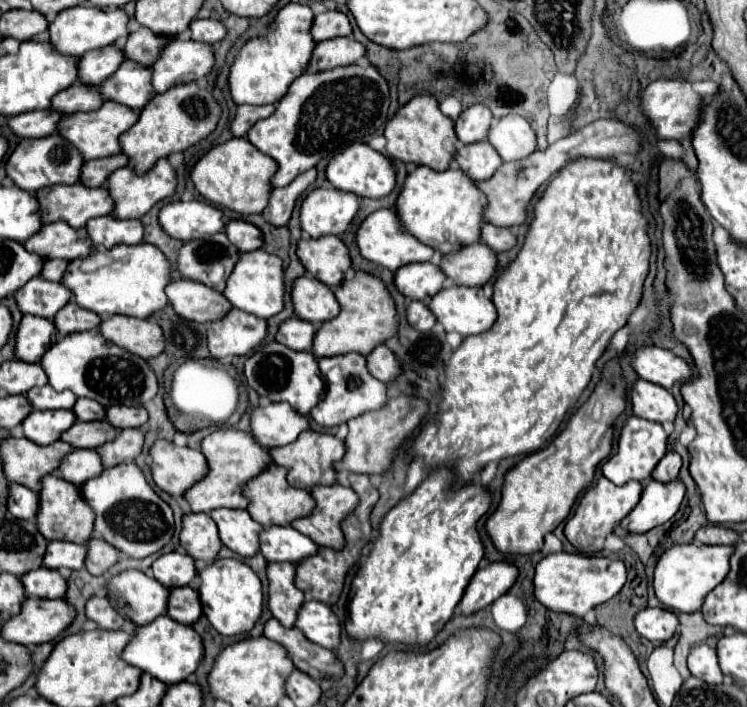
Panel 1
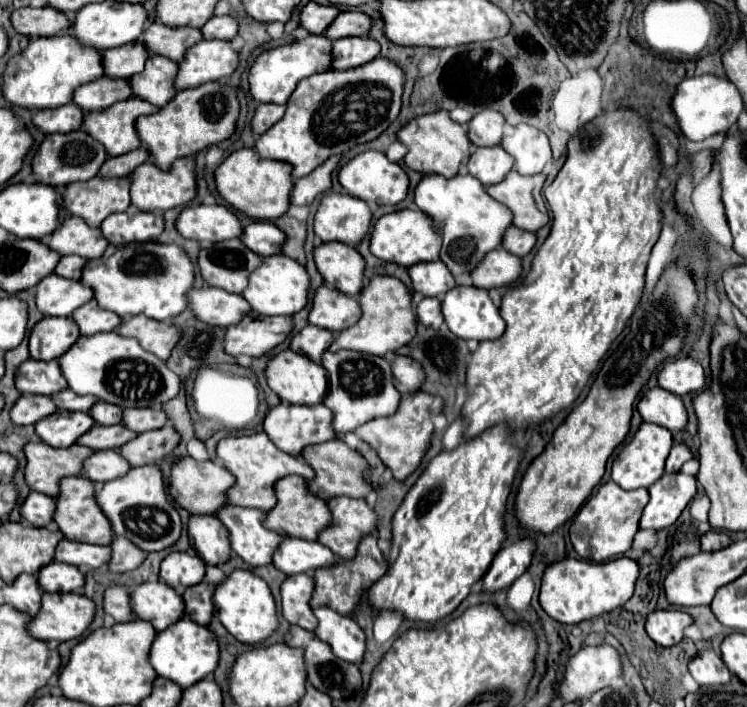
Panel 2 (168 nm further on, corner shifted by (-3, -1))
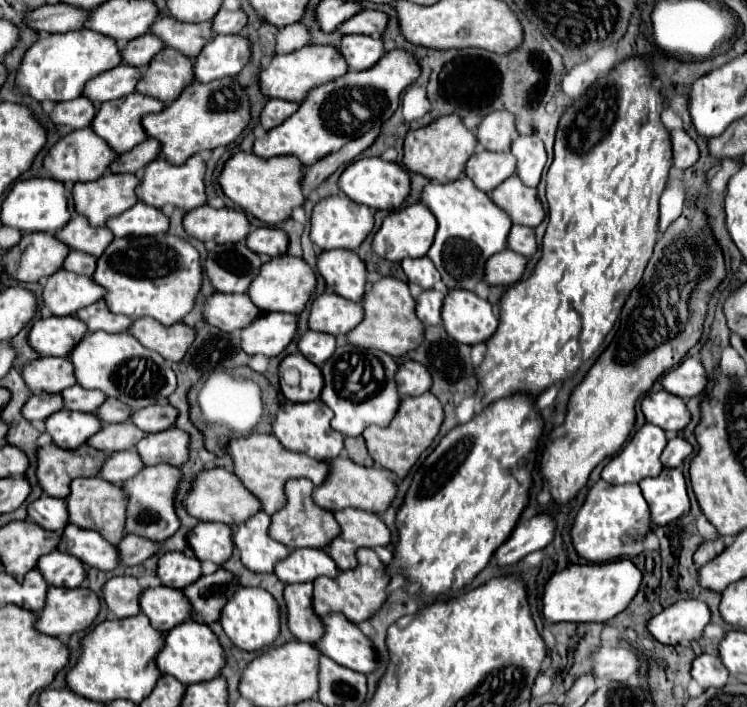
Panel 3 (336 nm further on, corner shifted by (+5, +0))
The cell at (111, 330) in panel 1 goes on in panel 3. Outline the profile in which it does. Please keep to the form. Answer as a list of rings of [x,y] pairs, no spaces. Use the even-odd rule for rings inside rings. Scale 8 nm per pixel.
[[[139,318],[129,332],[145,346],[159,352],[167,362],[181,362],[195,340],[195,328],[177,322],[175,326],[159,326],[151,318]]]

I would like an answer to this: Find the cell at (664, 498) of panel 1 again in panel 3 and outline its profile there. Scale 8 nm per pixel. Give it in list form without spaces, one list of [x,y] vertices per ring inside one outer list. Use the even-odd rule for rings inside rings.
[[[663,468],[659,476],[639,482],[651,510],[651,520],[665,526],[671,520],[689,512],[687,482],[679,468]]]

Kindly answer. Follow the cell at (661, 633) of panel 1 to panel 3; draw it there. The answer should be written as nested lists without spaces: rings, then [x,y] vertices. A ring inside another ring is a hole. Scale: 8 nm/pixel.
[[[679,600],[651,618],[649,632],[663,644],[681,644],[703,638],[711,610],[701,600]]]

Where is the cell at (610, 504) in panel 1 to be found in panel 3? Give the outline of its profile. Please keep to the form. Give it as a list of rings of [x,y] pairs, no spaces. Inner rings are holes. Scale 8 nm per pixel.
[[[599,480],[589,490],[585,504],[575,518],[571,538],[581,558],[603,564],[603,562],[611,562],[617,558],[641,554],[645,550],[643,538],[649,530],[651,530],[651,514],[649,514],[649,506],[643,498],[639,484],[615,486],[605,480]]]

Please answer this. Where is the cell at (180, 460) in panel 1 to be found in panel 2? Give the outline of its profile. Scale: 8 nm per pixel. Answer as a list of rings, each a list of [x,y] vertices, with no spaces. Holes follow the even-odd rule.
[[[179,457],[171,463],[171,475],[169,475],[169,493],[171,497],[187,509],[191,515],[197,513],[215,513],[221,505],[225,505],[225,491],[235,483],[235,477],[221,465],[213,461],[195,461],[193,457]]]

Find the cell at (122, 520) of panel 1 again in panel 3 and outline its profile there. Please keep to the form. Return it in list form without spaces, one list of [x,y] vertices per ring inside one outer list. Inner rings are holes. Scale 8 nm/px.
[[[169,464],[145,466],[135,478],[129,478],[123,488],[129,494],[127,506],[127,532],[145,536],[155,542],[163,542],[171,538],[179,530],[179,518],[175,512],[175,494],[181,482],[181,470]]]

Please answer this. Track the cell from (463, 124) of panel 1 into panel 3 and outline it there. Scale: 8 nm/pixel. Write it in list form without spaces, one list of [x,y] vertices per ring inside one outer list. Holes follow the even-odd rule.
[[[491,112],[479,124],[479,144],[491,152],[507,152],[515,136],[515,116],[511,112]]]

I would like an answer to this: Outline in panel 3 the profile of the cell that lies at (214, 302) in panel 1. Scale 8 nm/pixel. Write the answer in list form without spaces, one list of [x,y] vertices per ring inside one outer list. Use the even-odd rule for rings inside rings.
[[[215,292],[205,300],[203,316],[213,326],[219,326],[223,332],[247,328],[261,310],[249,300],[247,294],[221,294]]]

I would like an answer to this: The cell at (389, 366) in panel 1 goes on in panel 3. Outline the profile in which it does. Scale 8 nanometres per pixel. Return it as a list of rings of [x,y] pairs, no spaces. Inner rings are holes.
[[[415,360],[401,364],[395,380],[401,396],[419,396],[431,388],[431,374],[423,364]]]

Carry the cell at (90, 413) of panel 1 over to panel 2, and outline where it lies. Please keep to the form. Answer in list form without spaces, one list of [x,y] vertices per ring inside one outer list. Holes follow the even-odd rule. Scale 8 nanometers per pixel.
[[[103,401],[95,403],[95,405],[91,407],[89,415],[93,417],[93,421],[95,421],[97,425],[115,425],[115,423],[121,423],[121,419],[119,419],[121,409],[115,407],[115,405],[111,405],[111,403],[103,403]]]

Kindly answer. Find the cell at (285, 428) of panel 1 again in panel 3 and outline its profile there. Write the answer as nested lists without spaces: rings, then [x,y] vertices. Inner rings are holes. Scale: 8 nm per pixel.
[[[313,400],[313,402],[305,402],[305,404],[291,402],[291,404],[285,404],[277,412],[277,418],[273,422],[273,434],[289,450],[305,452],[315,460],[333,460],[343,450],[343,434],[339,434],[337,430],[333,430],[329,426],[331,418],[333,418],[331,408],[327,404],[323,404],[321,400]]]

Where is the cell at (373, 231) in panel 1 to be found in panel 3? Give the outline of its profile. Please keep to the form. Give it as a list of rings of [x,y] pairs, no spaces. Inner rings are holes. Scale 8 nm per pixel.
[[[419,202],[419,204],[413,204],[413,206],[401,208],[401,210],[389,214],[383,220],[383,226],[373,236],[373,250],[381,258],[387,258],[387,260],[393,260],[393,262],[401,262],[407,256],[409,258],[421,258],[421,256],[427,256],[427,252],[429,252],[429,248],[433,244],[435,230],[437,230],[435,216],[431,214],[431,210],[427,206],[423,206]]]

